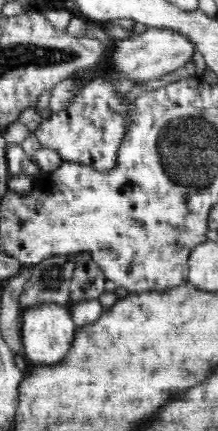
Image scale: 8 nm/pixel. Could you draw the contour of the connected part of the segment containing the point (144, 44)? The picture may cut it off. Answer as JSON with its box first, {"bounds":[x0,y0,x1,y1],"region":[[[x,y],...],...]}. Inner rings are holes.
{"bounds":[98,27,194,84],"region":[[[148,27],[144,33],[119,40],[116,44],[114,57],[111,58],[111,61],[105,63],[105,66],[99,69],[98,73],[103,73],[104,68],[120,70],[122,67],[123,74],[128,76],[128,80],[132,80],[134,84],[136,82],[146,83],[149,80],[158,80],[166,74],[171,75],[174,70],[178,70],[190,60],[194,51],[194,41],[188,35],[183,34],[182,31],[172,29],[172,27]]]}

